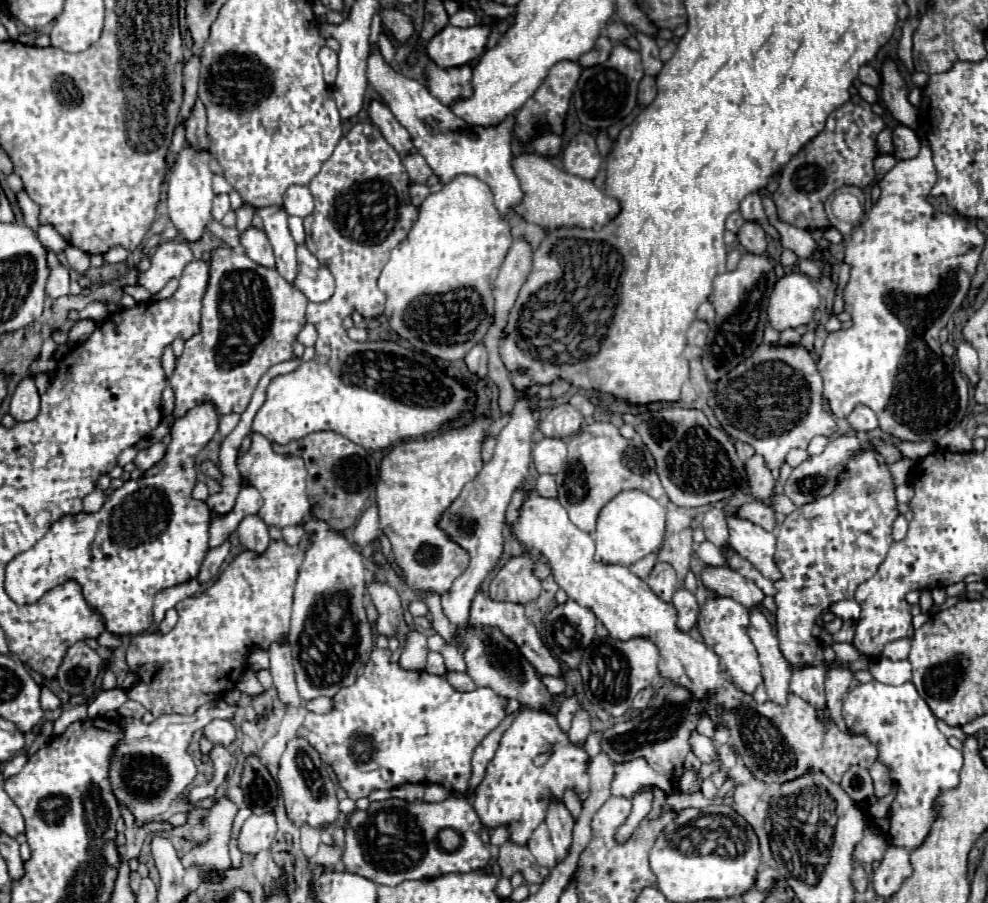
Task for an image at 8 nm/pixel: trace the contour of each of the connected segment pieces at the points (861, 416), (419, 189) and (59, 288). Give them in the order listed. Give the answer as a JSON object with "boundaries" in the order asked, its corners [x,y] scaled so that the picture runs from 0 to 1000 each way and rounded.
{"boundaries":[[[[866,450],[866,452],[862,454],[862,458],[858,461],[858,470],[860,470],[866,478],[870,478],[870,481],[883,478],[883,476],[889,474],[887,458],[885,458],[879,450]]],[[[417,204],[415,206],[415,219],[417,219],[419,228],[425,228],[433,215],[435,215],[435,208],[431,204]]],[[[49,279],[49,292],[51,292],[51,308],[47,315],[47,326],[51,330],[59,330],[65,326],[71,326],[69,321],[69,299],[59,290],[59,283],[55,279]]]]}

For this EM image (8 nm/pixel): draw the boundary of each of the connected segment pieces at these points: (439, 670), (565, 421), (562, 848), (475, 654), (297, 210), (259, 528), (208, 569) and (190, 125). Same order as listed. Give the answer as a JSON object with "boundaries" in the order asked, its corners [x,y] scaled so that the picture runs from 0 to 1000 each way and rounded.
{"boundaries":[[[[435,722],[435,724],[433,724],[431,744],[435,744],[435,746],[443,746],[443,749],[449,749],[449,746],[451,746],[449,729],[447,729],[447,724],[445,724],[445,722]]],[[[567,447],[557,452],[553,463],[547,467],[545,476],[555,485],[573,485],[583,481],[591,470],[591,461],[577,447]]],[[[563,886],[557,888],[553,915],[557,921],[557,930],[561,935],[561,941],[563,941],[563,955],[571,955],[571,950],[577,946],[579,917],[581,917],[581,908],[571,890],[565,890]]],[[[476,693],[466,718],[472,729],[472,738],[474,738],[472,744],[476,744],[482,760],[494,760],[502,769],[506,769],[514,775],[522,773],[532,784],[553,784],[553,780],[557,777],[557,766],[543,751],[543,742],[530,731],[524,715],[520,711],[516,711],[506,698]]],[[[294,206],[287,213],[287,230],[291,237],[300,237],[304,241],[312,239],[318,233],[316,215],[310,206]]],[[[251,571],[241,580],[241,594],[247,607],[257,611],[267,611],[271,605],[271,583],[261,571]]],[[[229,598],[229,600],[223,602],[221,607],[215,607],[215,609],[209,614],[209,618],[206,618],[206,622],[204,622],[204,629],[202,629],[202,636],[200,636],[200,645],[202,645],[202,647],[209,647],[211,642],[215,642],[215,640],[221,636],[221,631],[223,631],[223,627],[225,627],[225,622],[229,620],[231,611],[233,611],[233,598]]],[[[198,109],[196,117],[194,117],[194,126],[192,131],[186,135],[188,142],[188,155],[196,162],[196,164],[211,164],[211,151],[209,151],[209,120],[202,113],[202,109]]]]}

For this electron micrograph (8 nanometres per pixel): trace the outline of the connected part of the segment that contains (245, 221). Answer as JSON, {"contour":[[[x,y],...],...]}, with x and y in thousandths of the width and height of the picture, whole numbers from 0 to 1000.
{"contour":[[[247,226],[247,228],[243,228],[243,230],[239,233],[239,241],[241,241],[239,252],[241,252],[243,257],[247,257],[249,252],[253,252],[257,235],[259,235],[259,230],[257,230],[257,228],[253,228],[253,226]]]}

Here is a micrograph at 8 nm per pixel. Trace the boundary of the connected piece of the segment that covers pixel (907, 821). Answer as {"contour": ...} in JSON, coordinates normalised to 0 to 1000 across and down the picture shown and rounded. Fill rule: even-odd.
{"contour":[[[887,753],[870,757],[858,766],[852,793],[862,811],[874,813],[889,824],[889,842],[901,850],[901,859],[909,868],[901,906],[903,935],[919,941],[931,939],[949,906],[949,882],[972,868],[972,853],[976,844],[974,833],[964,828],[957,815],[951,813],[947,793],[929,771],[923,755],[915,755],[911,760],[897,760]]]}

